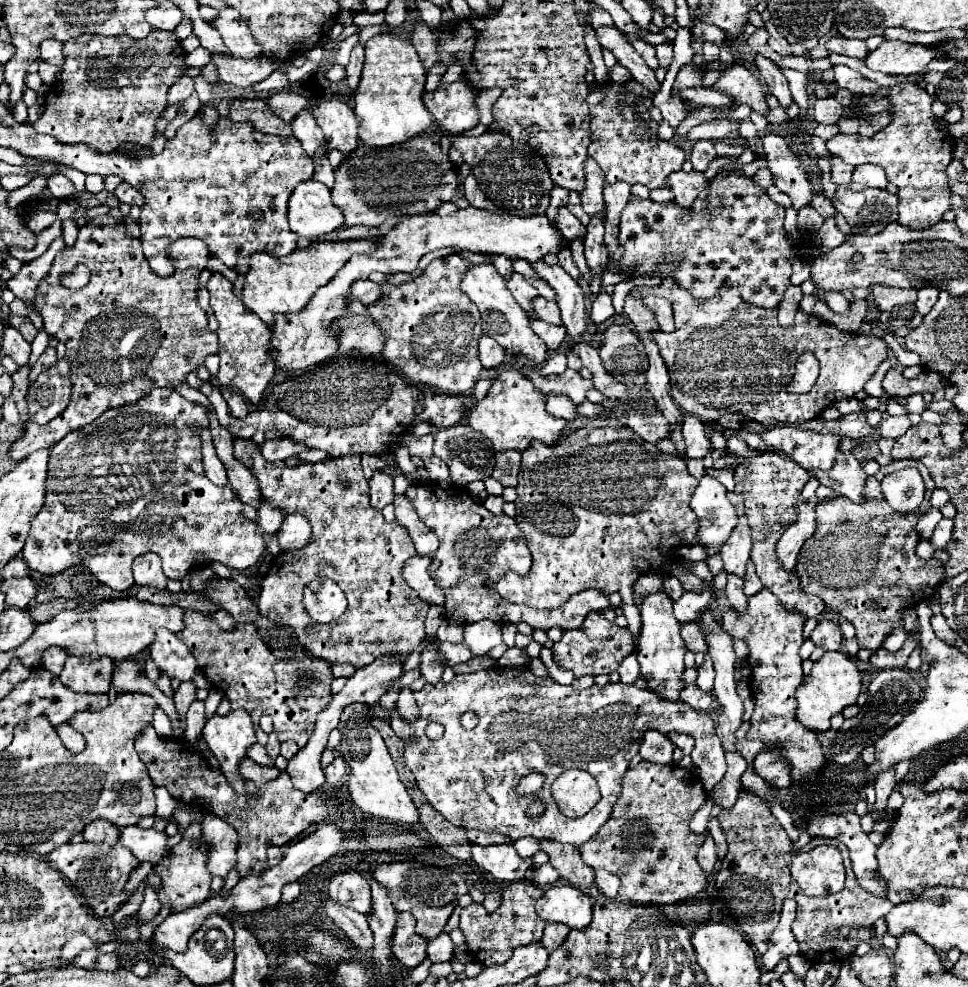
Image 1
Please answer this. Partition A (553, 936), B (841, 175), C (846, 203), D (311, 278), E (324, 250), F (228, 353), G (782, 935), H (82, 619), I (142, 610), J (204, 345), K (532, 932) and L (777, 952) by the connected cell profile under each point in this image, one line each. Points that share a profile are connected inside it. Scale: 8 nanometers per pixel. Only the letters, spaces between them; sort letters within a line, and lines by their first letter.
A
B
C
D E
F
G L
H I
J
K

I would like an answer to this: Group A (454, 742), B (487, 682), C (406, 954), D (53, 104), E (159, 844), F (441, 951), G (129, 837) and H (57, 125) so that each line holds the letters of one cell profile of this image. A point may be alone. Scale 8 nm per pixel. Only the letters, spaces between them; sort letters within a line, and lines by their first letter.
A B
C
D H
E G
F

